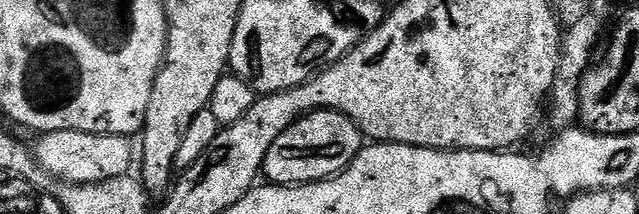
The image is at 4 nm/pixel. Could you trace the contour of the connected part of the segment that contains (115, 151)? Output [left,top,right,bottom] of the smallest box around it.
[33,132,137,184]

